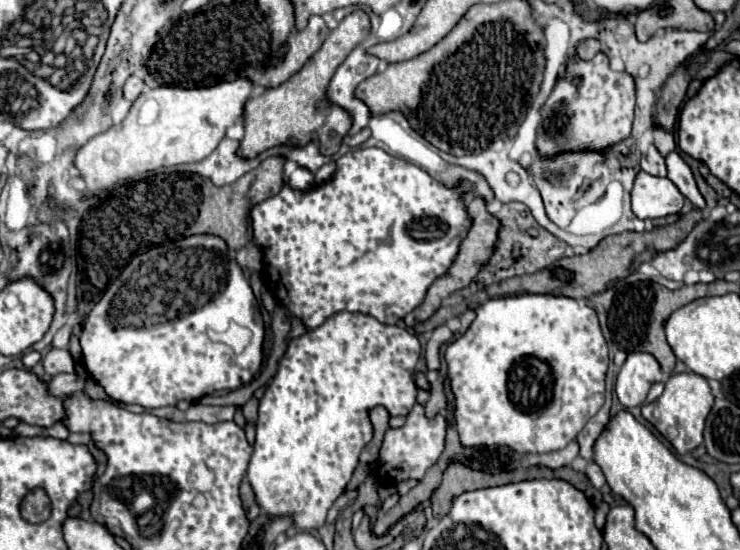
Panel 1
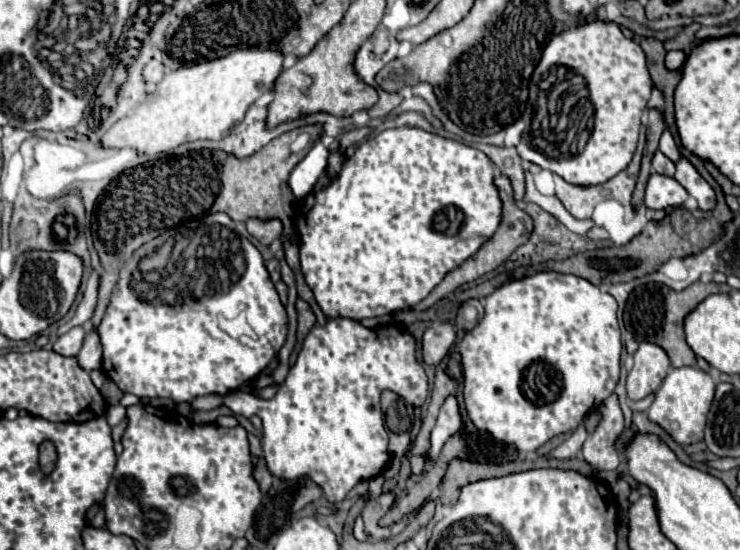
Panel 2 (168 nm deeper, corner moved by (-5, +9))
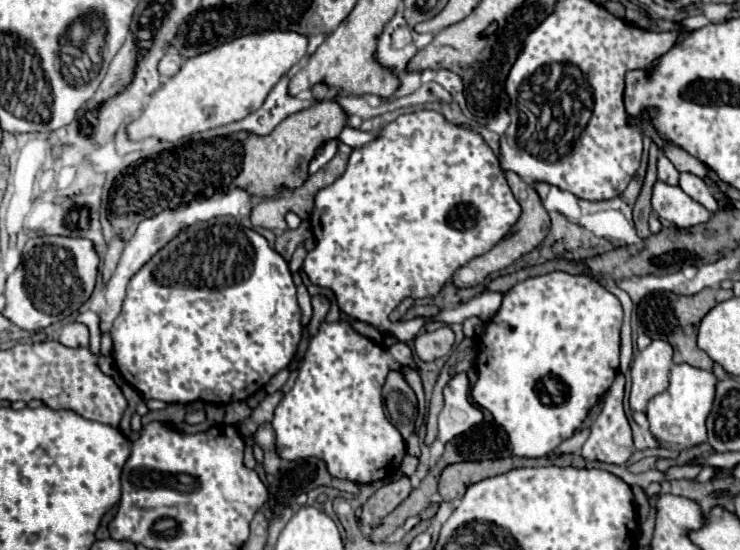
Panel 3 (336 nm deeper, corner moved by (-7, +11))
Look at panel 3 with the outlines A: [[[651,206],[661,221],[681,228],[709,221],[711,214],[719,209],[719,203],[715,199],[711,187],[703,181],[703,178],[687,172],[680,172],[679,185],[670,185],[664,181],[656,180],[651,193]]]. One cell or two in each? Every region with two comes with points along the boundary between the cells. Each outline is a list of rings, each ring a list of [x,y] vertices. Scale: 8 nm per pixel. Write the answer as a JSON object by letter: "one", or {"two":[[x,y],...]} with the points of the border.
{"A":{"two":[[679,185],[695,199],[710,214]]}}

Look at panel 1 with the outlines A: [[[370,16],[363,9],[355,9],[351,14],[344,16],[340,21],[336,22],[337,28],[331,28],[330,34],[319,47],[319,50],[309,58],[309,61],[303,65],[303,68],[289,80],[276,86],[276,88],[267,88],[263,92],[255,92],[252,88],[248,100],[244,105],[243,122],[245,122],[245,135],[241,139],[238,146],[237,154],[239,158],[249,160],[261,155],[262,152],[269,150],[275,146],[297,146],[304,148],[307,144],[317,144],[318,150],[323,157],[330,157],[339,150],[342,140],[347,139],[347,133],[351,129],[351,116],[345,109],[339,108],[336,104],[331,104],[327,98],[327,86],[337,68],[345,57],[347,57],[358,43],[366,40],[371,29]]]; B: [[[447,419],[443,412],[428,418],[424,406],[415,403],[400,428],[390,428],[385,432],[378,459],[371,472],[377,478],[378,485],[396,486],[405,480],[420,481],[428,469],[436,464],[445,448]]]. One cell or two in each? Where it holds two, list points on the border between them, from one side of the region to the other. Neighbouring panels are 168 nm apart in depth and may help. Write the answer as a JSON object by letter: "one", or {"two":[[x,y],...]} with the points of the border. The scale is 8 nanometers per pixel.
{"A":"one","B":"one"}

